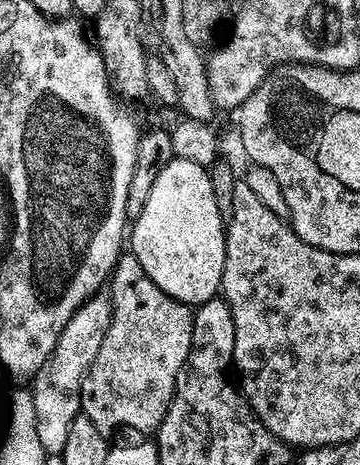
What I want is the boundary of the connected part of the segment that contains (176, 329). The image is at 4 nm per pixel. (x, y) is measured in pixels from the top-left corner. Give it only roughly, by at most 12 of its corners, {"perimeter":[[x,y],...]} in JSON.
{"perimeter":[[130,250],[80,383],[105,434],[152,434],[192,353],[193,309]]}

